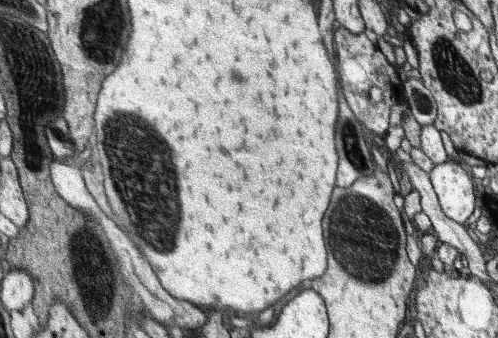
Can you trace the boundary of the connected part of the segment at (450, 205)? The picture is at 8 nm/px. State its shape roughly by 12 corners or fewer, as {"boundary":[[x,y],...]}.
{"boundary":[[463,163],[434,166],[430,179],[445,214],[475,214],[474,178]]}

